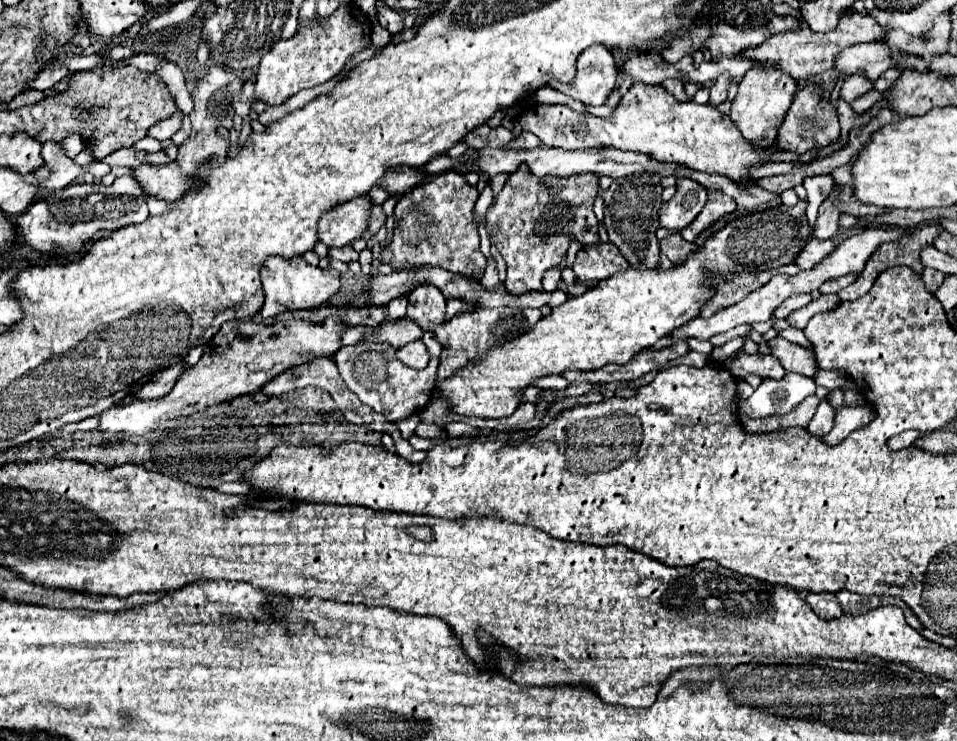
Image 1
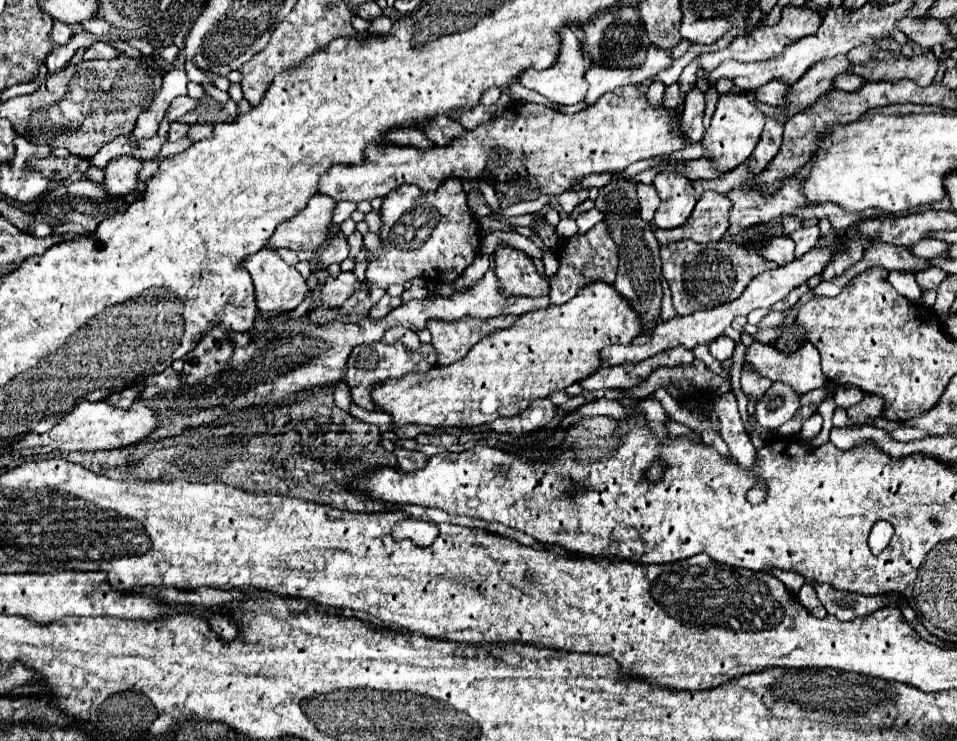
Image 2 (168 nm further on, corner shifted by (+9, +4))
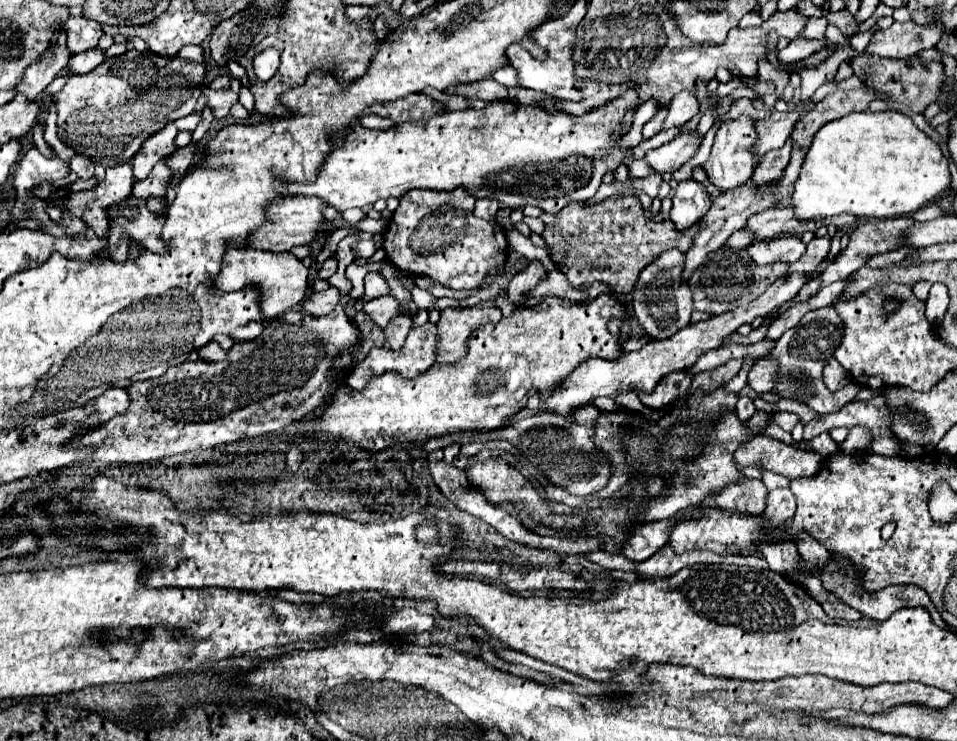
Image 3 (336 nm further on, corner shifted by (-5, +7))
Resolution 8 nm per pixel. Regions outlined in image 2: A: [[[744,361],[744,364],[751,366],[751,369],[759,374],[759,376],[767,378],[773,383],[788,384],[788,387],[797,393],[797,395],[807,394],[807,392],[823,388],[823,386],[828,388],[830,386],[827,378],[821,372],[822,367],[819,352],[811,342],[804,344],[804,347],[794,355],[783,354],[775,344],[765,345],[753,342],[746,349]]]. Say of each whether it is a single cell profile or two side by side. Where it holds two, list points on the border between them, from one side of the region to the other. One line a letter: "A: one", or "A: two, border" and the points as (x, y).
A: one

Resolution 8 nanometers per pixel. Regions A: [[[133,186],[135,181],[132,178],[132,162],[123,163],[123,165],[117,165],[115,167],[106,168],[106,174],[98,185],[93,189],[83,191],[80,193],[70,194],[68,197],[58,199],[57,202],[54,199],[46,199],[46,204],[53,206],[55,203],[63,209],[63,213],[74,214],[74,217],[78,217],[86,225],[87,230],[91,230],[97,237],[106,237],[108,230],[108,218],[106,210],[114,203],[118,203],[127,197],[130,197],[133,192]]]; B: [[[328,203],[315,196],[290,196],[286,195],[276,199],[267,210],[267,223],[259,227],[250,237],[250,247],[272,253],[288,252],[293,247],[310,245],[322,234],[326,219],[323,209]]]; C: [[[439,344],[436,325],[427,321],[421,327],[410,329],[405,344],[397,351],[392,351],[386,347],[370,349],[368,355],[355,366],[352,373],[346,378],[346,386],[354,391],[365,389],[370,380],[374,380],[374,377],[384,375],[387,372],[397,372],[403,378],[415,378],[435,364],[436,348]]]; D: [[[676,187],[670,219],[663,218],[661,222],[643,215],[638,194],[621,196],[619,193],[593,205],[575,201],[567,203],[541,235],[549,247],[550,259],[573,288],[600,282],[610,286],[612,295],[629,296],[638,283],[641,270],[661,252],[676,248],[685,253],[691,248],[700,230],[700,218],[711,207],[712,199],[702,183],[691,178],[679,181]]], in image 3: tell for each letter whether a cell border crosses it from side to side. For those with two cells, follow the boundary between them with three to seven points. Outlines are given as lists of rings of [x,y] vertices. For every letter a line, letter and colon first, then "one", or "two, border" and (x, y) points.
A: one
B: one
C: one
D: two, border (669, 220), (681, 230), (687, 229), (695, 222), (699, 222)

